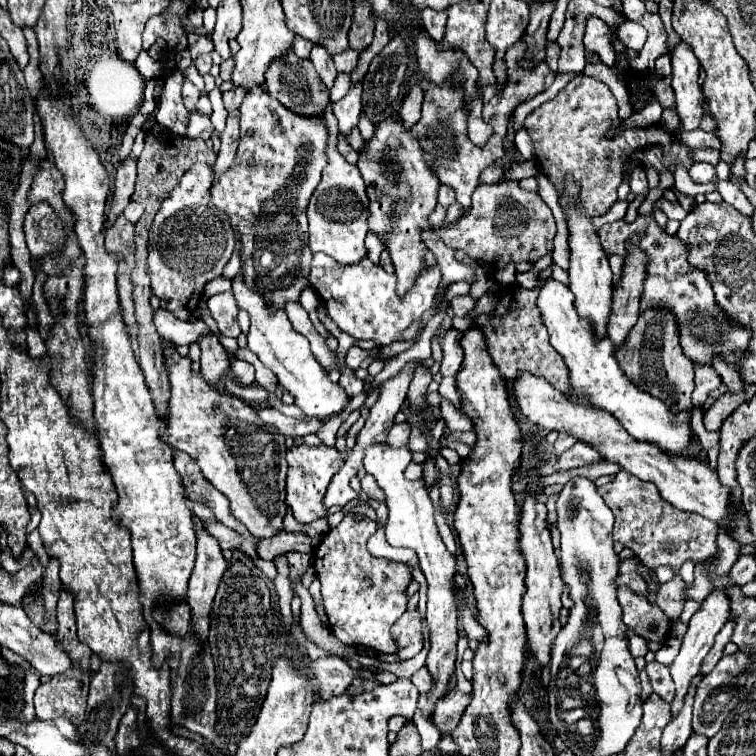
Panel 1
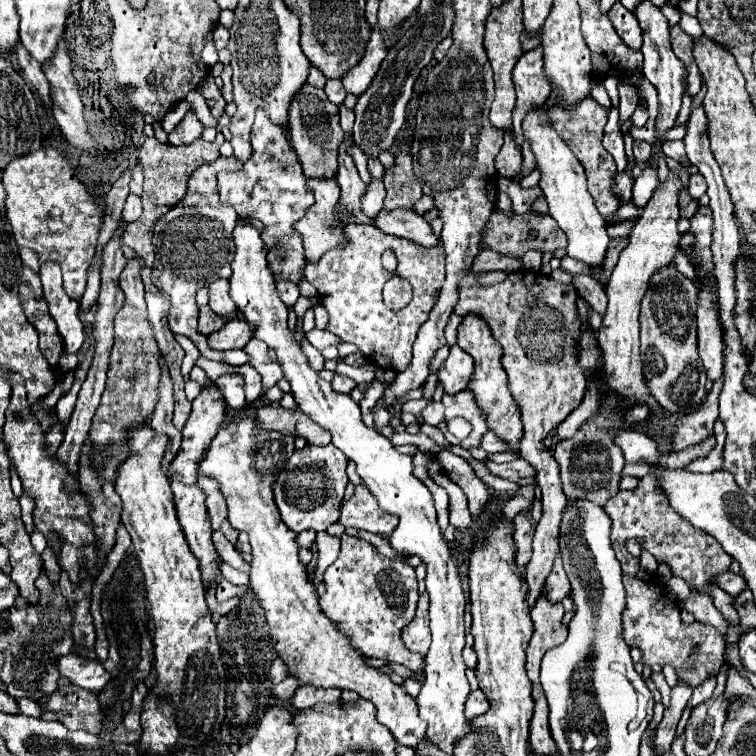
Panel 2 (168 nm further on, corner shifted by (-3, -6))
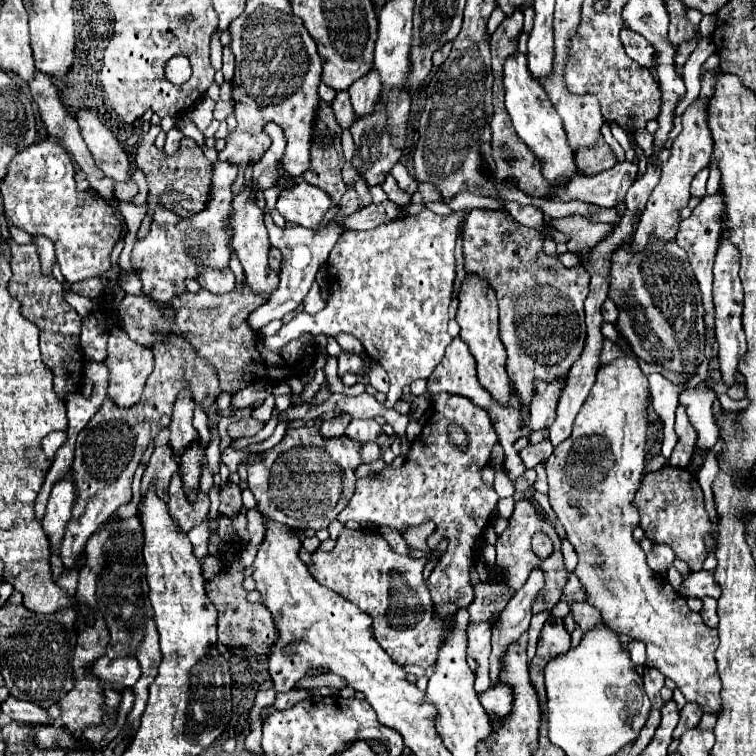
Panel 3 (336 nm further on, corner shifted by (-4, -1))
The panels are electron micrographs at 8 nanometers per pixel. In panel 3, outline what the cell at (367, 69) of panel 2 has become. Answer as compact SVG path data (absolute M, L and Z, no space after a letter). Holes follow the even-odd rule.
M371 69L367 75L359 77L347 91L351 95L353 109L355 109L355 113L359 117L371 113L375 101L379 99L379 91L381 91L381 87L379 87L379 71Z

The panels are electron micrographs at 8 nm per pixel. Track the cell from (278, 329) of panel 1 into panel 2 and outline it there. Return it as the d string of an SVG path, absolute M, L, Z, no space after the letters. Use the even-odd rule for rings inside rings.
M238 220L232 232L236 244L236 256L232 266L230 278L230 296L240 308L242 316L256 324L254 338L264 340L268 348L272 348L278 356L278 364L284 370L284 378L292 386L292 396L296 398L298 408L312 418L316 424L326 428L332 434L332 444L340 448L354 464L368 486L368 490L376 496L380 508L386 508L398 514L400 522L396 530L390 534L390 544L394 550L412 552L422 558L426 564L426 590L430 594L430 630L432 630L432 644L426 654L426 668L424 668L424 684L416 698L422 720L428 722L428 738L434 746L452 754L454 744L470 732L470 720L464 714L464 702L470 694L470 684L466 680L466 664L462 660L462 648L466 644L464 634L464 608L466 598L460 586L456 560L450 552L450 546L442 538L442 532L436 524L436 510L430 490L412 476L412 456L396 452L386 436L368 428L362 422L360 406L352 400L350 394L338 394L332 390L330 382L322 380L306 362L306 356L298 342L294 340L294 332L288 330L288 306L280 300L278 290L274 286L274 274L268 268L266 260L266 246L260 238L260 232L244 222Z

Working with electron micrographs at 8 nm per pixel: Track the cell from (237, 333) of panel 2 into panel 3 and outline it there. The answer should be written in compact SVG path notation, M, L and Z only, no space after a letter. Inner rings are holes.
M347 185L345 193L343 193L343 199L339 201L339 213L337 213L337 215L325 225L325 229L321 229L321 231L305 229L305 227L299 227L299 225L297 225L297 227L285 227L285 229L283 229L283 227L277 227L277 225L271 221L269 211L265 213L265 225L267 225L267 231L269 231L269 241L271 241L271 245L277 247L277 249L281 251L281 255L283 255L281 275L279 275L281 281L279 281L279 287L273 291L271 299L269 299L267 303L263 303L261 307L257 307L255 311L251 311L251 315L247 317L247 325L251 327L251 331L259 333L267 323L271 323L273 319L283 319L287 313L295 311L295 309L301 305L303 297L307 295L309 287L311 287L313 281L315 281L317 269L327 261L329 251L333 249L333 245L337 243L337 239L339 239L339 235L341 235L341 231L343 231L341 221L343 221L347 215L351 215L351 213L355 213L355 211L359 211L359 209L361 209L361 199L359 199L355 187L353 187L353 185Z

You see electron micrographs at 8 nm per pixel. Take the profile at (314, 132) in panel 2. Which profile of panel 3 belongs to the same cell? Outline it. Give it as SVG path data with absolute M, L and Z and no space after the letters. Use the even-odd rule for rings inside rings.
M321 101L315 111L315 127L311 133L311 165L301 175L307 183L321 187L337 203L345 191L341 177L343 153L341 153L341 127L331 111L331 105Z

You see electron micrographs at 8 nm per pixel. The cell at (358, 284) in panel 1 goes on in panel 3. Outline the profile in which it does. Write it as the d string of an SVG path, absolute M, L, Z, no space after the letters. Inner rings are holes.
M423 209L421 213L397 221L387 223L369 231L343 231L337 245L333 247L329 261L327 261L327 273L329 273L329 291L331 297L323 311L317 315L311 315L305 311L297 313L289 323L285 323L277 335L263 339L263 347L277 351L287 345L293 339L299 339L305 333L311 335L331 335L337 337L339 333L349 333L357 337L365 353L385 367L391 387L387 391L387 403L385 407L393 407L395 401L401 397L401 389L405 385L411 385L415 379L429 379L433 369L443 359L445 347L451 343L451 335L447 333L447 307L451 303L453 293L453 279L455 279L455 239L459 235L459 223L463 223L467 217L467 211L457 211L451 217L443 219L435 215L429 209ZM401 277L403 285L395 289L393 279Z

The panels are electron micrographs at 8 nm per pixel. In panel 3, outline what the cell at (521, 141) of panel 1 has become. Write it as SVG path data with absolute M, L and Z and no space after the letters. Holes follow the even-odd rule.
M463 192L453 197L453 199L447 203L447 205L451 208L452 211L458 211L461 209L471 210L475 208L496 210L499 208L504 208L504 201L502 199L495 201L495 199L491 197Z

